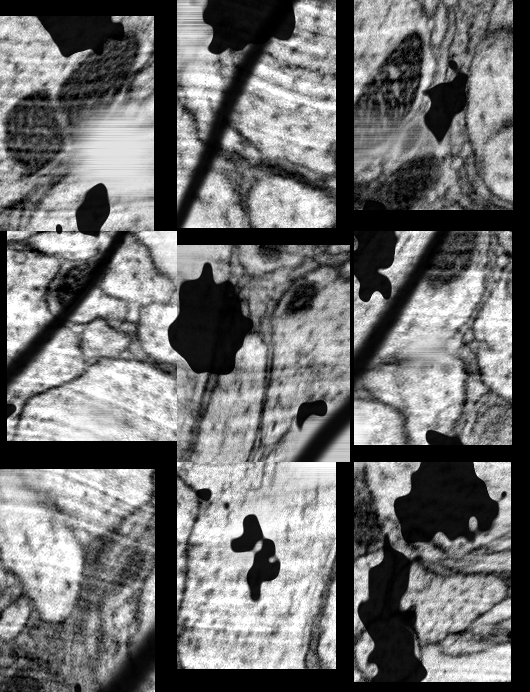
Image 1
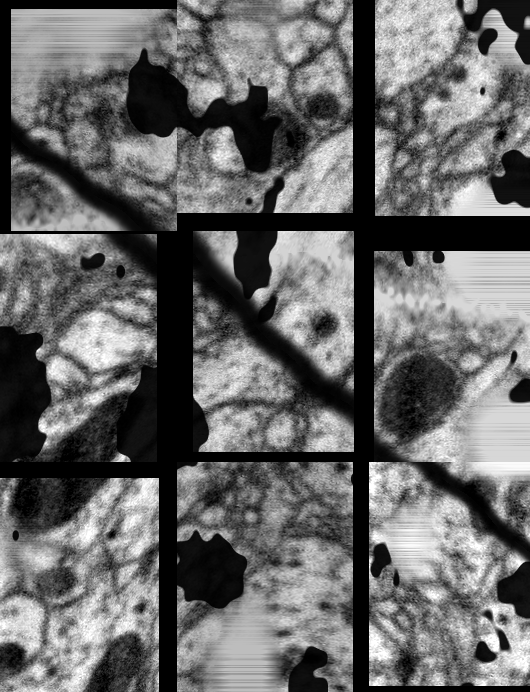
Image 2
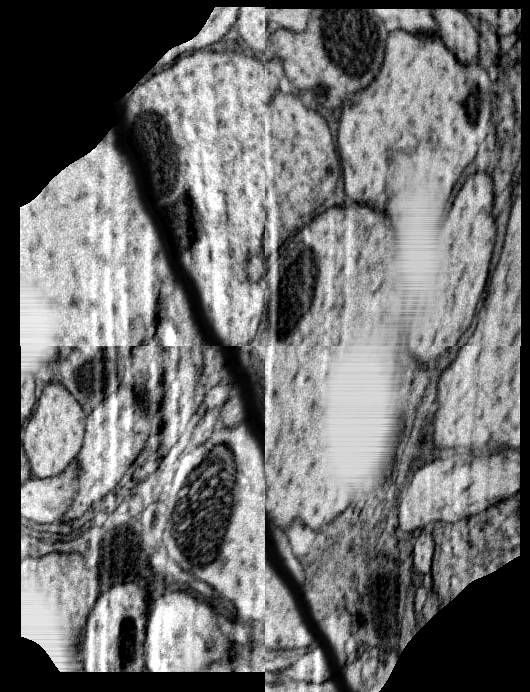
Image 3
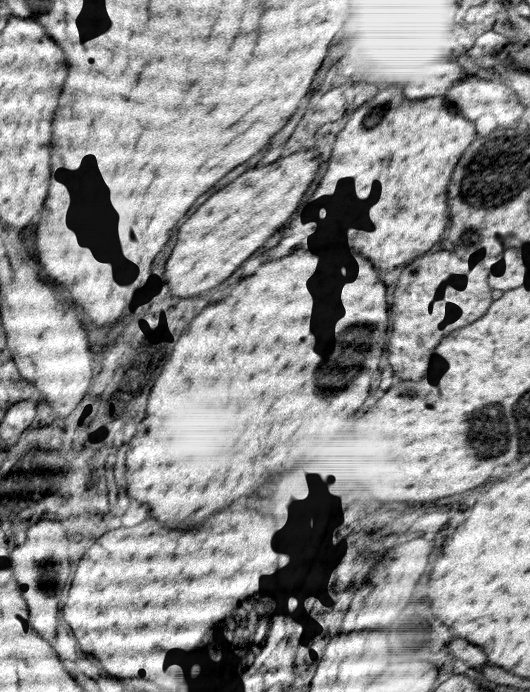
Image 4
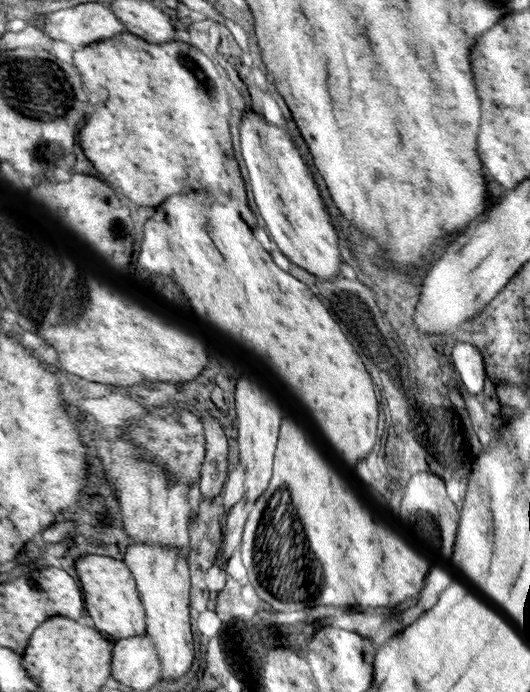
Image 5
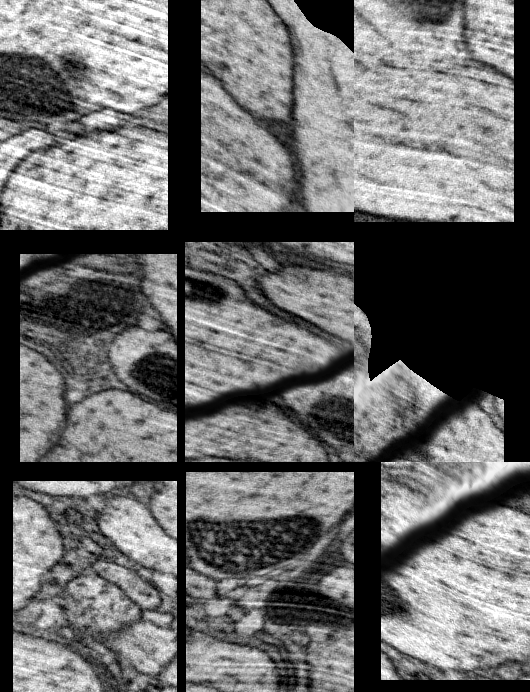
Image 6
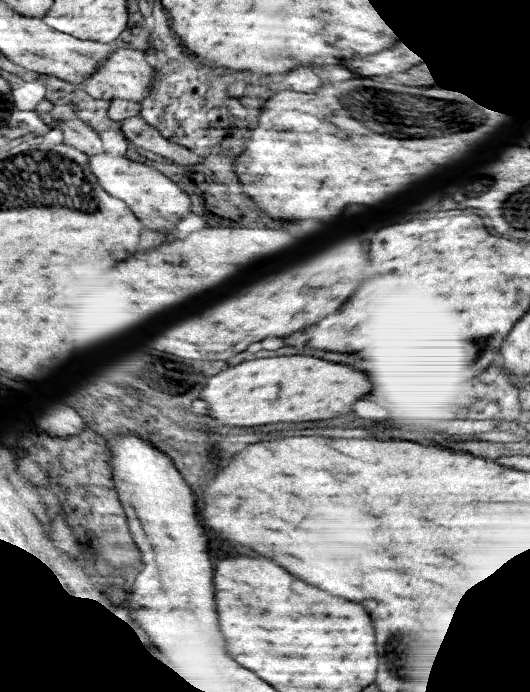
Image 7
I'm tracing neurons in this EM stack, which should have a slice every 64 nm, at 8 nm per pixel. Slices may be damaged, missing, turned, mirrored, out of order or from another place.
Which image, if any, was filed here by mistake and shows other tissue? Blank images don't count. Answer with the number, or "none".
2

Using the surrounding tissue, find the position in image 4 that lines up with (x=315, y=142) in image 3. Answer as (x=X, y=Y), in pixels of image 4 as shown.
(x=435, y=268)

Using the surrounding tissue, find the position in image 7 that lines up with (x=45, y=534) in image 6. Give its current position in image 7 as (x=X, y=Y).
(x=250, y=188)

